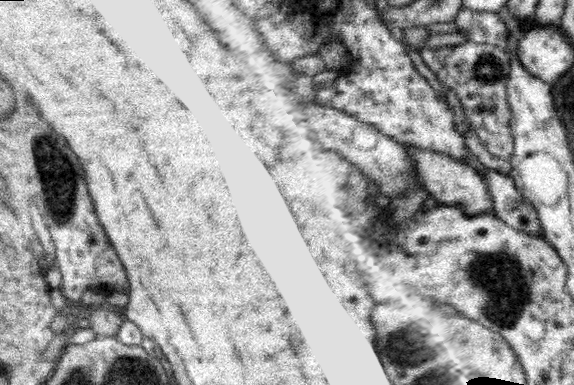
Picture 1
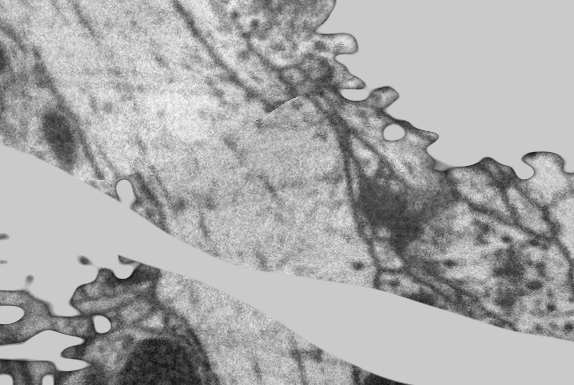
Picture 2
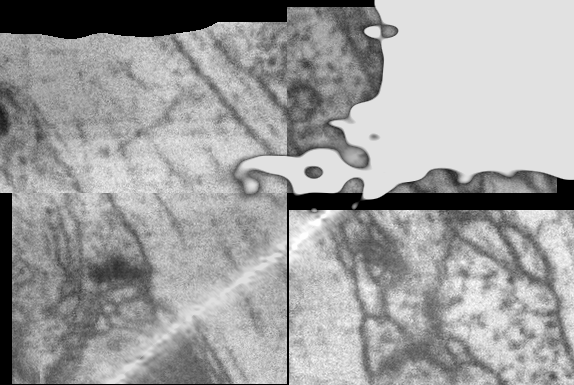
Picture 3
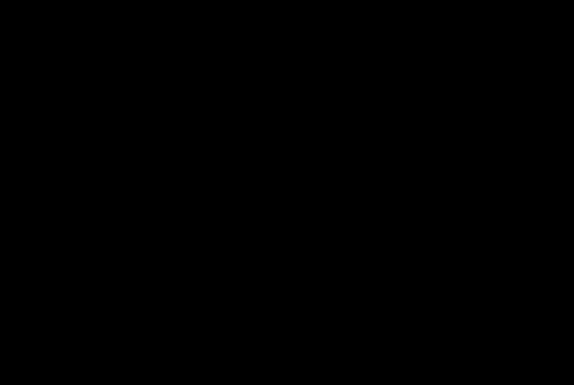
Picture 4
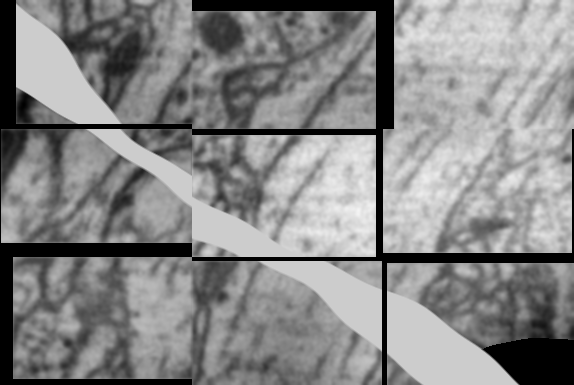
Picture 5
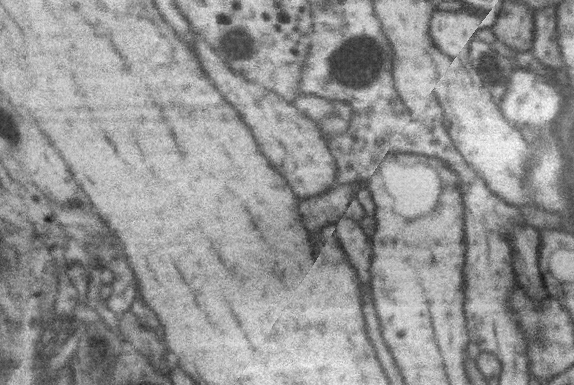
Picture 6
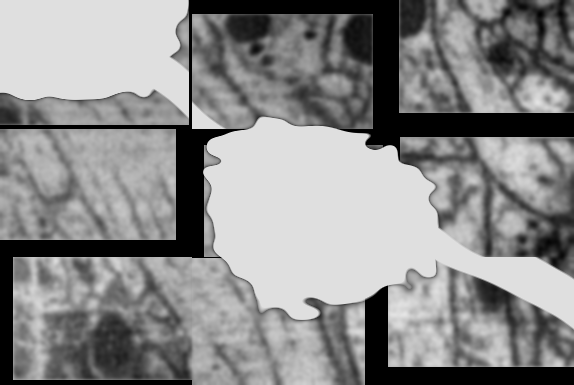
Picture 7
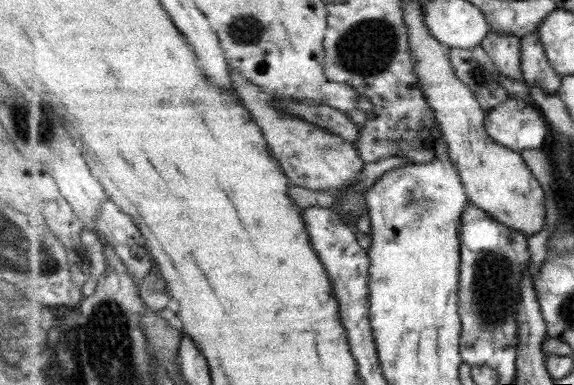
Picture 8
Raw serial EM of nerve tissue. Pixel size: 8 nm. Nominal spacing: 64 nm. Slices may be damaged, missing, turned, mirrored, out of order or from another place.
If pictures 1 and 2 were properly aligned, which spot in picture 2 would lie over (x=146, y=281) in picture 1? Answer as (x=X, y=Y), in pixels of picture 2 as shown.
(x=189, y=233)

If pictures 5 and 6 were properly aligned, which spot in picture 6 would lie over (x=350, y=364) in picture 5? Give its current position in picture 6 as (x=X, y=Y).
(x=195, y=349)

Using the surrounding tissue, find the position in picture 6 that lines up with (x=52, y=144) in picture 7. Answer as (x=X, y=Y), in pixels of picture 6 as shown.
(x=65, y=166)

